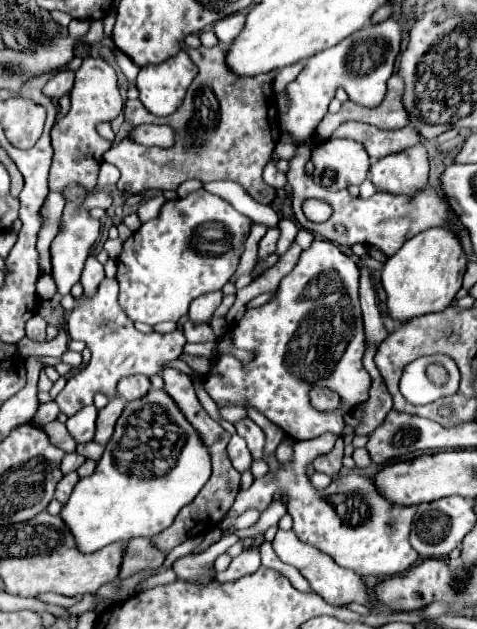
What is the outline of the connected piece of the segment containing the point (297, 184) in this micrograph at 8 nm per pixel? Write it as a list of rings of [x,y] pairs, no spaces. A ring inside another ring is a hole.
[[[297,145],[297,153],[293,159],[289,159],[289,171],[287,171],[287,183],[291,185],[291,197],[293,197],[293,213],[295,213],[295,219],[299,221],[301,227],[309,229],[311,233],[317,233],[321,235],[323,239],[329,239],[337,245],[345,245],[345,247],[351,247],[353,243],[373,243],[375,247],[379,247],[387,257],[395,255],[403,243],[411,237],[415,237],[417,233],[429,229],[429,227],[451,227],[449,221],[447,221],[447,203],[443,201],[443,197],[433,191],[433,189],[425,189],[421,191],[419,195],[415,197],[403,197],[403,195],[387,195],[387,193],[375,193],[373,197],[369,199],[351,199],[347,191],[327,191],[323,187],[319,187],[315,181],[313,181],[313,175],[309,175],[305,171],[305,163],[307,163],[307,157],[311,155],[309,147],[305,145]],[[309,197],[317,197],[317,199],[323,199],[327,201],[331,207],[333,207],[333,215],[329,221],[325,223],[313,223],[309,221],[303,211],[301,211],[301,203]],[[337,225],[343,225],[345,227],[345,233],[337,233]]]

